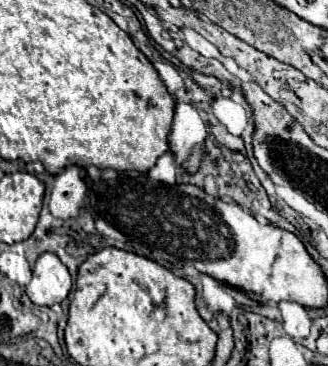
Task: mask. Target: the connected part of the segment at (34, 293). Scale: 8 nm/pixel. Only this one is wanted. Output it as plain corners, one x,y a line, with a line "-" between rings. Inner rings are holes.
45,252
37,258
33,268
33,280
25,288
31,302
37,306
53,306
67,298
73,286
67,266
59,260
57,254

